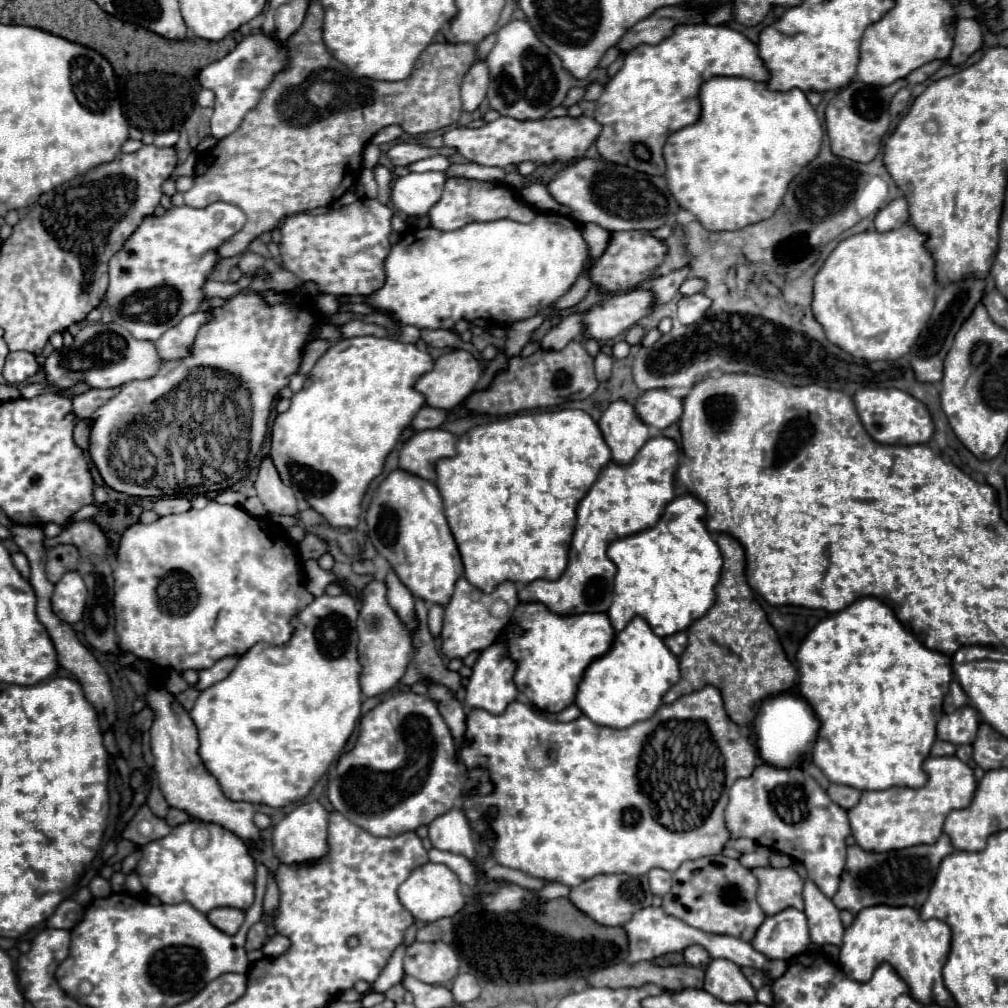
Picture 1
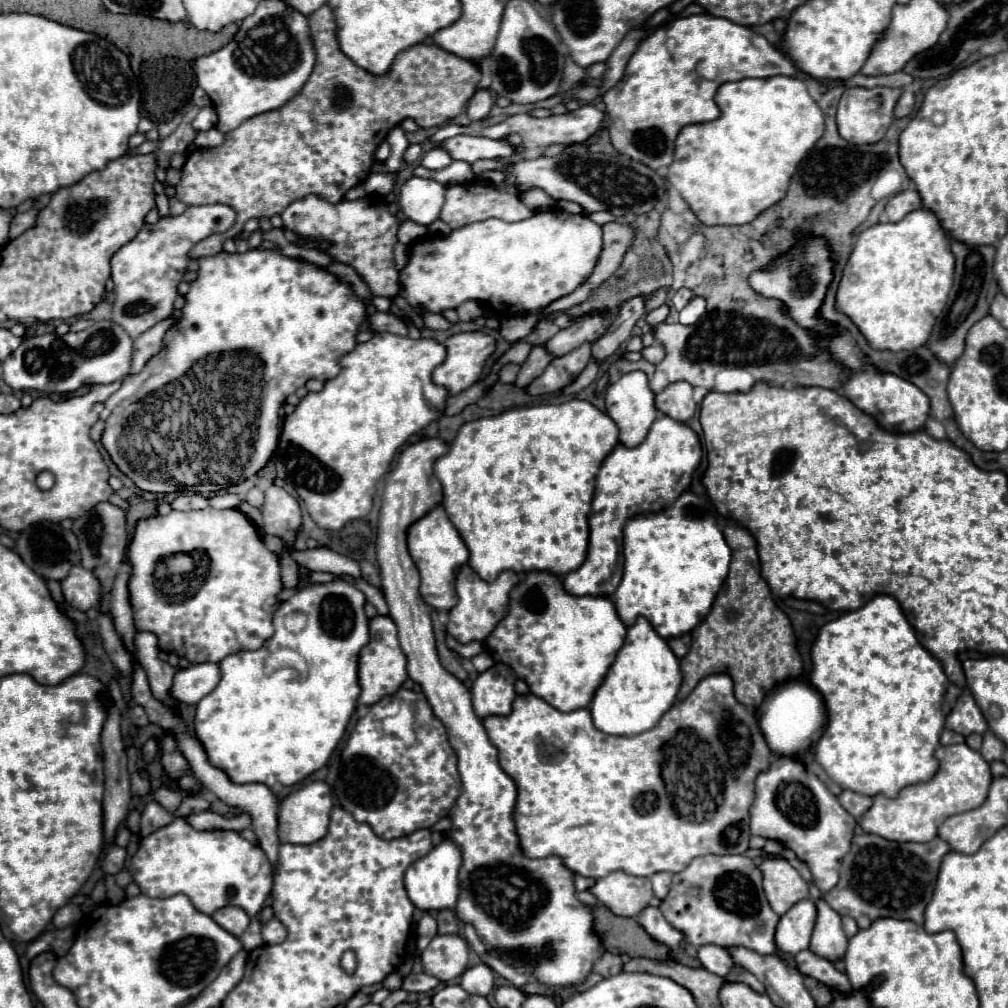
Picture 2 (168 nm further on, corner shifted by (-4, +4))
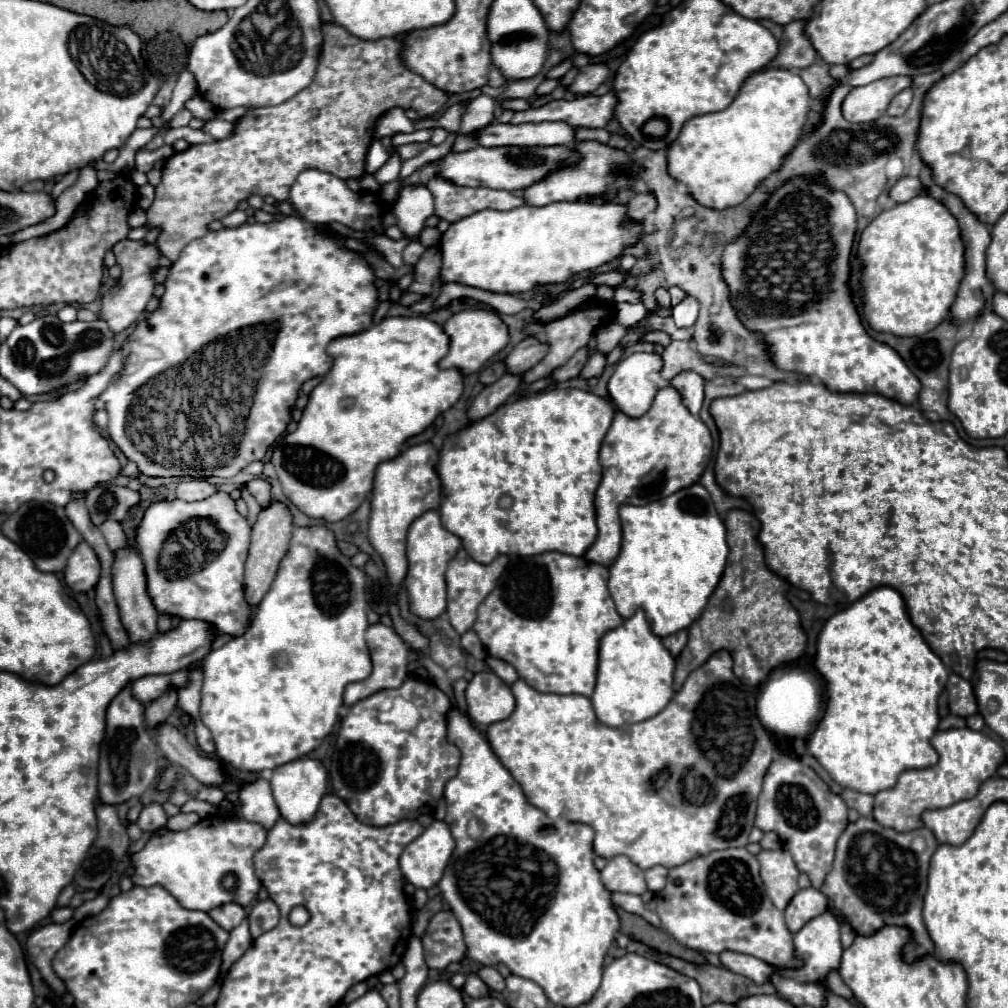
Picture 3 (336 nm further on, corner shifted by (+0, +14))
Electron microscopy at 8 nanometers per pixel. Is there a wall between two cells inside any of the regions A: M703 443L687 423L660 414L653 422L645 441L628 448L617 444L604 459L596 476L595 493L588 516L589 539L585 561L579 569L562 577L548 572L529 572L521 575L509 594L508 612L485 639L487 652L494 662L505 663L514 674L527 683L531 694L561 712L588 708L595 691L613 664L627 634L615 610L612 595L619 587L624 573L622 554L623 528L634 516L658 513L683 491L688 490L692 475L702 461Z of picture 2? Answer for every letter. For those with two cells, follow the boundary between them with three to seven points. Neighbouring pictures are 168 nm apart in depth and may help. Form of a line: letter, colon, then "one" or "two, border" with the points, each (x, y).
A: two, border (561, 577), (561, 586), (571, 594), (578, 596), (585, 594), (609, 596), (611, 598)

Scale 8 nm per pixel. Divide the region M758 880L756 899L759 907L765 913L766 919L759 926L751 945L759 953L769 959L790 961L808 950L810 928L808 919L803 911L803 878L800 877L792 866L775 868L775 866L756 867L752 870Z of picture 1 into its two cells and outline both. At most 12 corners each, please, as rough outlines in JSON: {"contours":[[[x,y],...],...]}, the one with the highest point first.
{"contours":[[[792,866],[756,867],[765,916],[803,910],[803,878]],[[793,907],[766,916],[751,940],[788,962],[811,943],[807,916]]]}

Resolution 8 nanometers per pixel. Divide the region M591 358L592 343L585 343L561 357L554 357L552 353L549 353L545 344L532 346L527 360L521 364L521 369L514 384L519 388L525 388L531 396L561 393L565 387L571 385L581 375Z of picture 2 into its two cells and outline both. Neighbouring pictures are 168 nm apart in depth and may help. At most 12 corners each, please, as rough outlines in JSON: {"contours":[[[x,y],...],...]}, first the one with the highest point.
{"contours":[[[592,343],[554,357],[529,395],[562,392],[585,370]],[[545,344],[532,346],[514,382],[525,388],[554,356]]]}

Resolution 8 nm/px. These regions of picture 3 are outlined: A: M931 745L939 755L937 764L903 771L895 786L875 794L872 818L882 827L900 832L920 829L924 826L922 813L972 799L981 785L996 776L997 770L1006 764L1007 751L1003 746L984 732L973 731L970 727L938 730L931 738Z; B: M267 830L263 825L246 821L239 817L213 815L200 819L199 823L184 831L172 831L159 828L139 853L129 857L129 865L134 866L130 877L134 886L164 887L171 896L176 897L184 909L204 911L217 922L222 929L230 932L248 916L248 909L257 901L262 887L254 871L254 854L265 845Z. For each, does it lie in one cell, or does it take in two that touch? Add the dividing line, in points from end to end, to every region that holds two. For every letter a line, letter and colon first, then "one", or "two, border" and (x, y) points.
A: one
B: two, border (247, 909), (237, 902), (227, 902), (207, 912)

